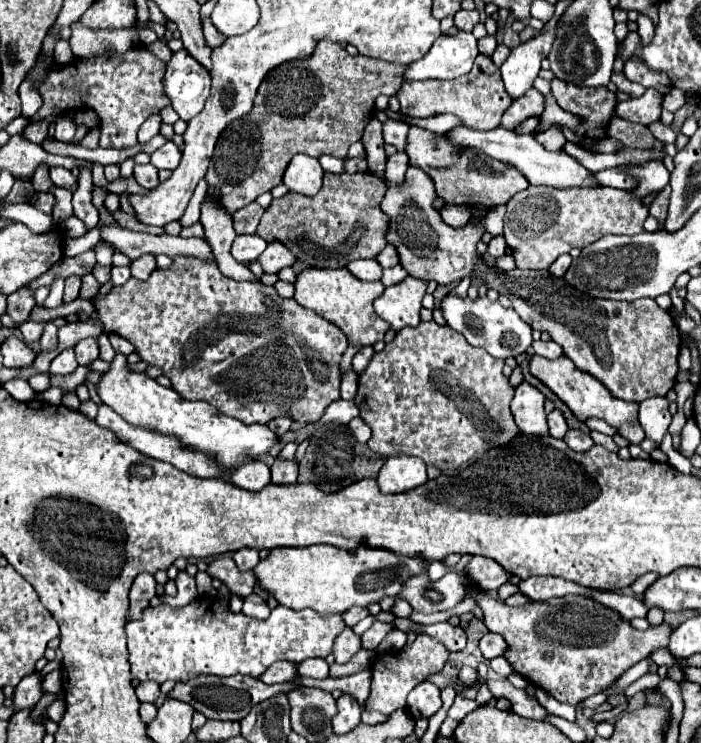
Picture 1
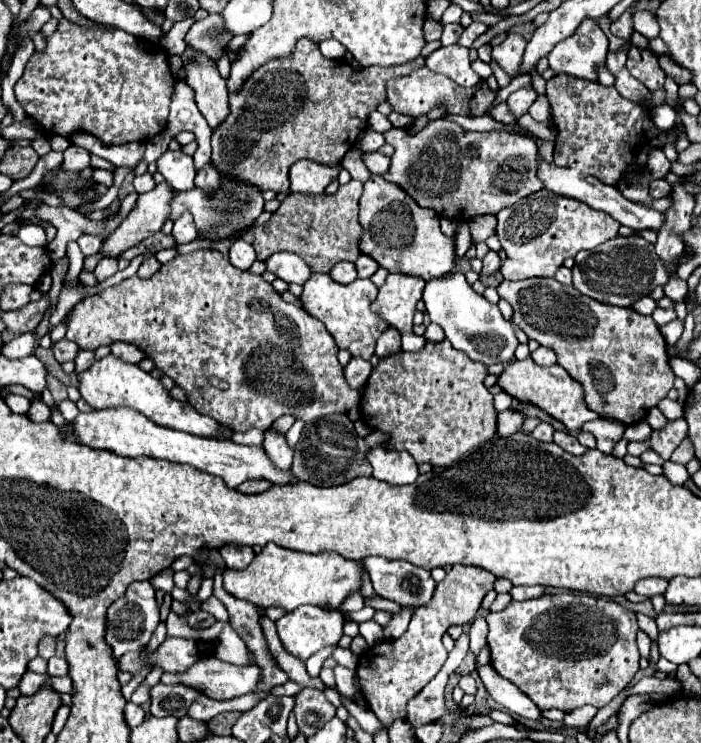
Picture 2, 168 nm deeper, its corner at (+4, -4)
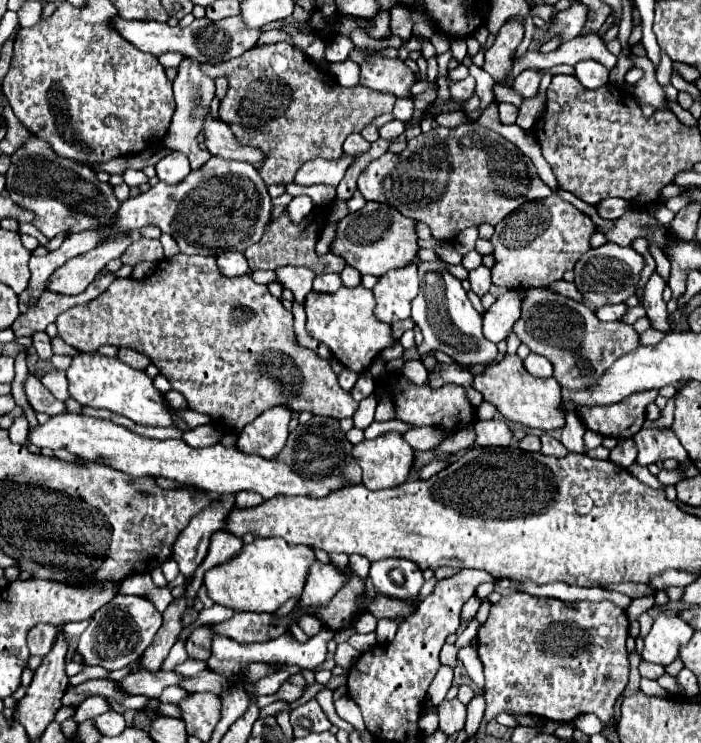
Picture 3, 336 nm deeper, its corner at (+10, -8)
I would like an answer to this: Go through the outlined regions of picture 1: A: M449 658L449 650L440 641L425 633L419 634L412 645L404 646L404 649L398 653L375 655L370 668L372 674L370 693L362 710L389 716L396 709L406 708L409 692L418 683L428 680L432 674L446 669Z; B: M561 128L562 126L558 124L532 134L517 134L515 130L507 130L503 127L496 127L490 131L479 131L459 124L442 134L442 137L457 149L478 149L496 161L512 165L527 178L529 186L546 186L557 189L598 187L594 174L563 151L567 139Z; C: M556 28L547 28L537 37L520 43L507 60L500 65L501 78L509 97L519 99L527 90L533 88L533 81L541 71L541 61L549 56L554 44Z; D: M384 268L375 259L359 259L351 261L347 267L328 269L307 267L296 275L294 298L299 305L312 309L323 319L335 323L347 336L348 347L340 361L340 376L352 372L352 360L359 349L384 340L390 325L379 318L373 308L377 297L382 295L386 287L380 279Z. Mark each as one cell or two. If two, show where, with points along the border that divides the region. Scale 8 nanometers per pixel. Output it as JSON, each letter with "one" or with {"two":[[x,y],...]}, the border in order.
{"A":"one","B":{"two":[[532,134],[547,149],[563,152]]},"C":"one","D":{"two":[[346,268],[361,280],[379,280]]}}

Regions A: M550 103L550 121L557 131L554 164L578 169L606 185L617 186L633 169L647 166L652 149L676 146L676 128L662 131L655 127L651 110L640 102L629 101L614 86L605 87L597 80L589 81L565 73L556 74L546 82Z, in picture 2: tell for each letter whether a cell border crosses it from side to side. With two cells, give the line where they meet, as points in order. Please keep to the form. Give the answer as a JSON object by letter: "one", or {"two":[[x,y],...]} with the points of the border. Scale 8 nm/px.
{"A":"one"}

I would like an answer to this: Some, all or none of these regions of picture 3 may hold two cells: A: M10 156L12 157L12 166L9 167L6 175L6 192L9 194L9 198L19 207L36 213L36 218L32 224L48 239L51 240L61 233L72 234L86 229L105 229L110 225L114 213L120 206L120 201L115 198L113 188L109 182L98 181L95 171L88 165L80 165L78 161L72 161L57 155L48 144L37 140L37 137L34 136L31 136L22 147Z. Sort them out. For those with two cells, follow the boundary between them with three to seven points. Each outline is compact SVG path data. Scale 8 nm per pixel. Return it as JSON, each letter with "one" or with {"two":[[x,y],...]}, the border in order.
{"A":"one"}

